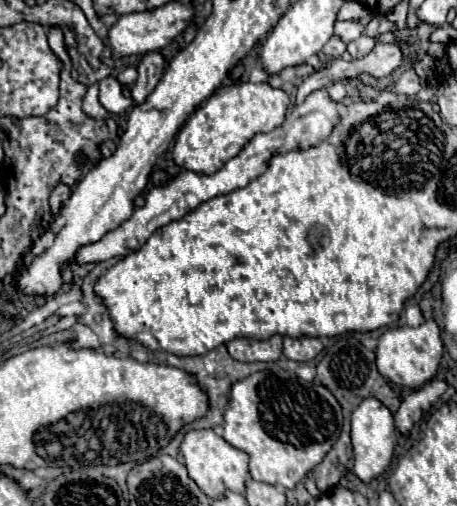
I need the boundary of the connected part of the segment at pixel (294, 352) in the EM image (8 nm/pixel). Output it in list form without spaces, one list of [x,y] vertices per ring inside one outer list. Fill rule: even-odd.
[[[284,338],[284,356],[290,360],[314,360],[322,352],[320,338]]]

